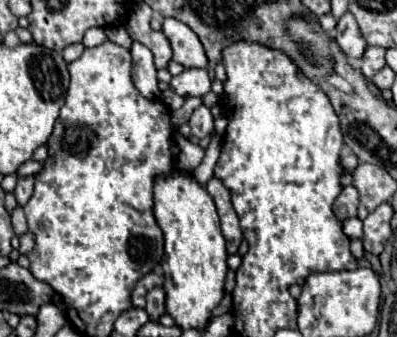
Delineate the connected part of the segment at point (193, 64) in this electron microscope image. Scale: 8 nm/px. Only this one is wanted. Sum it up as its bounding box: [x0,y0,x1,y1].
[163,18,207,68]

